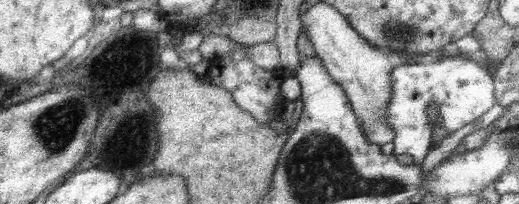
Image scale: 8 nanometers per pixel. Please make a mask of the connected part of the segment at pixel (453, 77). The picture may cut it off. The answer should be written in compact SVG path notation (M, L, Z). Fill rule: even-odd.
M459 50L440 60L429 59L425 62L402 64L393 73L394 91L389 105L389 124L396 130L392 154L409 154L414 164L423 164L427 152L433 146L434 128L443 125L448 131L455 132L465 124L479 120L496 98L493 98L491 76L479 68L480 63ZM435 107L440 112L438 122L432 122L428 110Z

